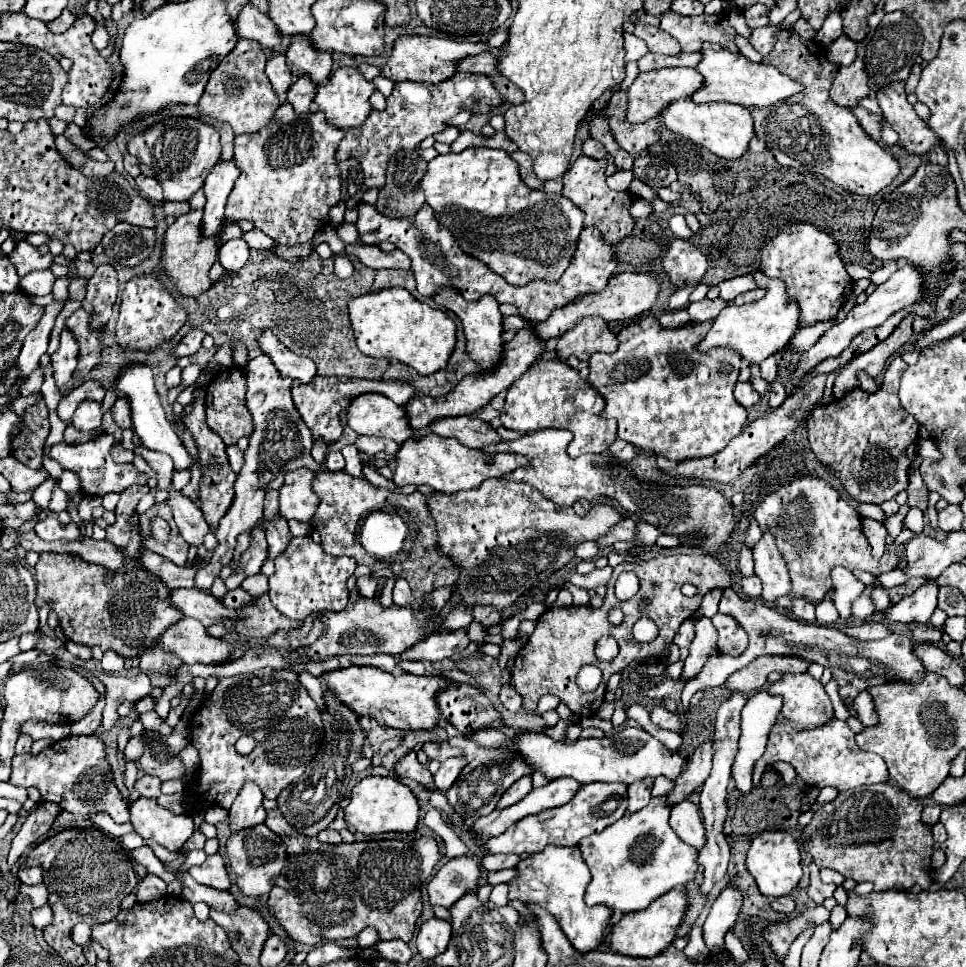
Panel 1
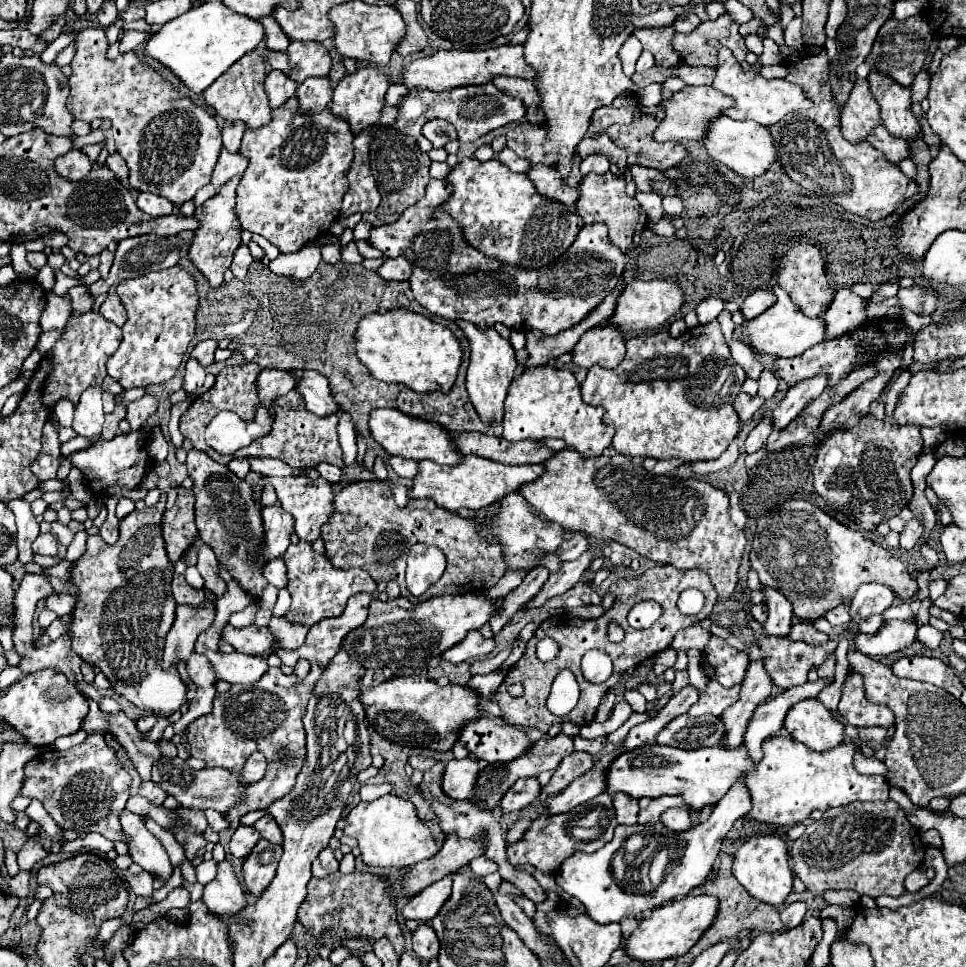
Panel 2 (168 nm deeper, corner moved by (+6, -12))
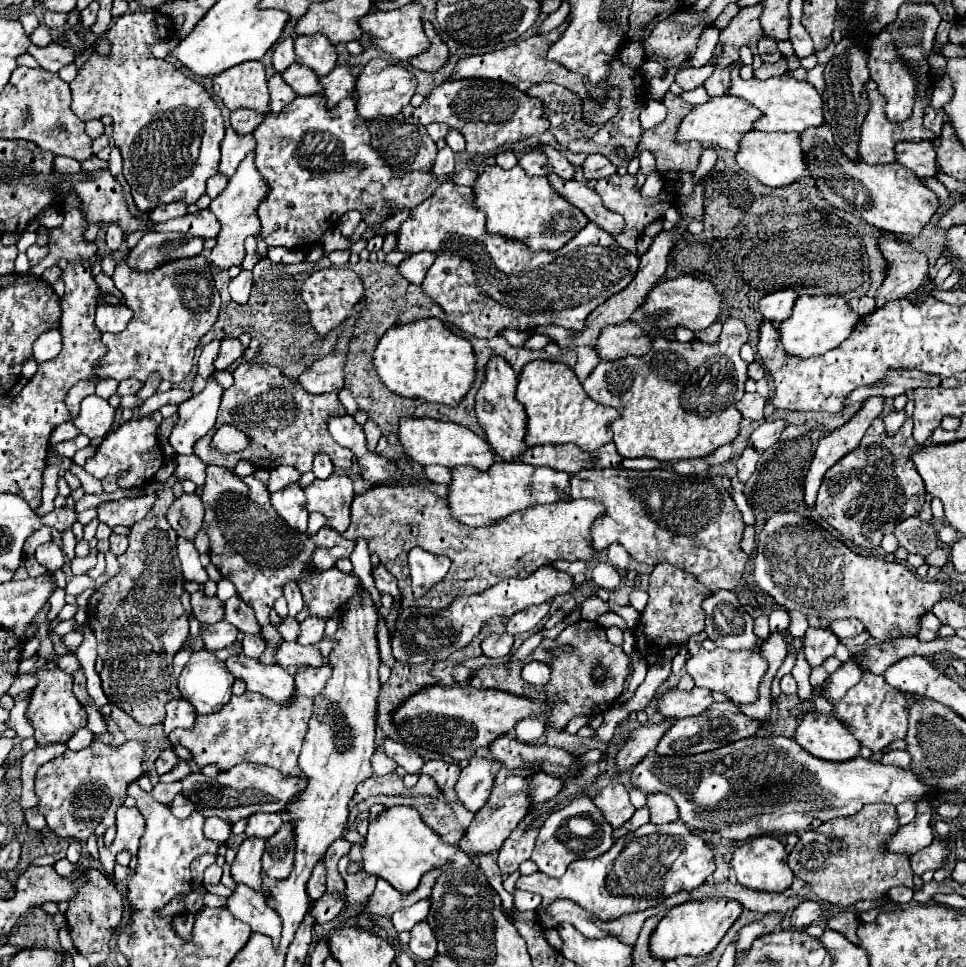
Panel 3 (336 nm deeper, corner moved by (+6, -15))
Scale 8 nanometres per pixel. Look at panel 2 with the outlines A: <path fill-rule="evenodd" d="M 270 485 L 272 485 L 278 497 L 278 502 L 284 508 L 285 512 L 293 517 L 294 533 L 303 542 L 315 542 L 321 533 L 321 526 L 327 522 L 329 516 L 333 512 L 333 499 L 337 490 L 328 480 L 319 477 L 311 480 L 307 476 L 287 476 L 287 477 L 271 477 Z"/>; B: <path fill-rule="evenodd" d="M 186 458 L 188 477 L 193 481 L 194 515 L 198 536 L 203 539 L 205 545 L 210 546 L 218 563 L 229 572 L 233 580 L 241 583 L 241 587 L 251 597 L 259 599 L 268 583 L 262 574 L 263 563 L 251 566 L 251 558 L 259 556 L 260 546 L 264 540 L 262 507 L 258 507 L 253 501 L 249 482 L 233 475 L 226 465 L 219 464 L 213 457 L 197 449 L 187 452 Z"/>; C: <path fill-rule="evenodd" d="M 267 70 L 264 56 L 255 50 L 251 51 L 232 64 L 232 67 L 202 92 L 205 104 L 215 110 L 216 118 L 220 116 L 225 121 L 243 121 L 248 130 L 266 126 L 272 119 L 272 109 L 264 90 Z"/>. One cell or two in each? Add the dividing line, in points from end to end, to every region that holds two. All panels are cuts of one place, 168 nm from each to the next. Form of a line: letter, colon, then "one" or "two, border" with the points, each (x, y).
A: one
B: one
C: one

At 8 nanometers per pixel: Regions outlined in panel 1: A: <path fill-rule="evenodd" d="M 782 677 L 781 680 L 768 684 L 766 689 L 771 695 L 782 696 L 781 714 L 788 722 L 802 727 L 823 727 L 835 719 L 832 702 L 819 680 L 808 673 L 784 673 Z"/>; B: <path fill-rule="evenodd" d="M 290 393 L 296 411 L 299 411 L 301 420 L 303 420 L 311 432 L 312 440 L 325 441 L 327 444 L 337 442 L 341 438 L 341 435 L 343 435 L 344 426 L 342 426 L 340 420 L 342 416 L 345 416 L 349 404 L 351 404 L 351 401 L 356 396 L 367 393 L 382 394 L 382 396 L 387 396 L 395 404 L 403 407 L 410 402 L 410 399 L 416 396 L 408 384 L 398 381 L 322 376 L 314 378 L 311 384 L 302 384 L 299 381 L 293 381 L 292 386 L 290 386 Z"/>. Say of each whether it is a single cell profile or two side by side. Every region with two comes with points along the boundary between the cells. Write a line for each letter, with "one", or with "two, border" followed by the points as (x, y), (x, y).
A: one
B: one

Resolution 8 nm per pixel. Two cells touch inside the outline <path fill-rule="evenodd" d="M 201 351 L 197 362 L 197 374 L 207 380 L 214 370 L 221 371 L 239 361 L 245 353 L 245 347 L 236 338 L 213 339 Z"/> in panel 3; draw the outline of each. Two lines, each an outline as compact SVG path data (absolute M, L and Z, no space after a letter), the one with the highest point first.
M236 338L222 339L221 347L218 348L217 358L214 360L214 370L221 371L239 361L245 353L245 347Z
M213 339L207 343L201 351L197 362L197 374L207 380L209 374L214 373L214 360L217 358L218 348L221 347L221 339Z

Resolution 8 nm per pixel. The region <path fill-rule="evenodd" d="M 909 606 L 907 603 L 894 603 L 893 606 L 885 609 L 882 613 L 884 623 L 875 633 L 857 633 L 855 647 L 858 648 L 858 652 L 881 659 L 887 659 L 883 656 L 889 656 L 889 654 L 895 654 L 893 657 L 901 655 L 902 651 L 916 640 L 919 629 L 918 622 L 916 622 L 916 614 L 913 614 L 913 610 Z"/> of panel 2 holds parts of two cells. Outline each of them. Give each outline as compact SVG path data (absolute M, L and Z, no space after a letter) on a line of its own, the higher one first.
M899 602L894 603L893 606L885 609L882 613L883 621L891 621L891 620L911 620L916 619L916 614L913 614L913 610L909 607L910 605L907 603L900 604Z
M916 619L884 621L883 625L875 633L857 633L855 647L858 648L859 653L874 658L887 659L883 656L889 656L889 654L895 654L893 657L897 657L901 655L905 648L913 644L914 640L916 640L918 629L919 625Z

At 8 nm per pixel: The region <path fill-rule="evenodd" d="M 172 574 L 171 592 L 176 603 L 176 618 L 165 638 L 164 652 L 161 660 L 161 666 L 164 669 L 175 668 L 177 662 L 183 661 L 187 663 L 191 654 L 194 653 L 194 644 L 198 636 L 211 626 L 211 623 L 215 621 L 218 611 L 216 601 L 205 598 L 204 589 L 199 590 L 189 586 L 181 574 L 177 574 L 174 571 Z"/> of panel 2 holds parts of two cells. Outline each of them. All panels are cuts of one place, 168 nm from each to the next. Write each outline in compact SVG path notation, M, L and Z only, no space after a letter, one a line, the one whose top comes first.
M173 571L171 592L176 605L190 605L200 607L206 601L204 589L197 589L189 586L181 574Z
M206 599L200 607L176 605L176 618L165 638L161 666L175 668L177 662L186 662L194 653L194 644L201 632L211 626L218 611L215 600Z

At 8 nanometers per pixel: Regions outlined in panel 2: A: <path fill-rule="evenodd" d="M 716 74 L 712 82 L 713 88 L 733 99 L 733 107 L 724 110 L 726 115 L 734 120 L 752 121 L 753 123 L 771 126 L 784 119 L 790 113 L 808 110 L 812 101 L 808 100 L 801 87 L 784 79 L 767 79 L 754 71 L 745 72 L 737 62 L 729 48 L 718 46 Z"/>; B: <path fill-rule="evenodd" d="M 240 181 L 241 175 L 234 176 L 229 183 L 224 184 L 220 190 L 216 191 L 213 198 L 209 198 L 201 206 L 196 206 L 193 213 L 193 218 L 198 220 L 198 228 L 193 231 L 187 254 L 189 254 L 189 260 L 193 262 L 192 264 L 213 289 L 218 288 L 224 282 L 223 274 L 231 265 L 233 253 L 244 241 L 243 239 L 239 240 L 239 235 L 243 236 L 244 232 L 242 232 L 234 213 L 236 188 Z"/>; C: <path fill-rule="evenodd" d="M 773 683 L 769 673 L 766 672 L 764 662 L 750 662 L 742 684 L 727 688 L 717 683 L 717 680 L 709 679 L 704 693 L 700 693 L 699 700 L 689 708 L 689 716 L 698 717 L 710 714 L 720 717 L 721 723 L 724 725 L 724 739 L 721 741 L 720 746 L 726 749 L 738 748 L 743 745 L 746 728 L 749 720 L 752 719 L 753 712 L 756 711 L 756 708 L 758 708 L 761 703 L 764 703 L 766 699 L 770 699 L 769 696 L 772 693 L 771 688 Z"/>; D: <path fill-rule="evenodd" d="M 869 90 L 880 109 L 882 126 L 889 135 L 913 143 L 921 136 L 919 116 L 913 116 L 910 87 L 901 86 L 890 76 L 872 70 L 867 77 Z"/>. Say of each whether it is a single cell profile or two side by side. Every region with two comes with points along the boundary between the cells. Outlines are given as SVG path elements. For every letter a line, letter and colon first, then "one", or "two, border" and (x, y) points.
A: one
B: one
C: two, border (742, 684), (735, 701), (720, 716)
D: one

